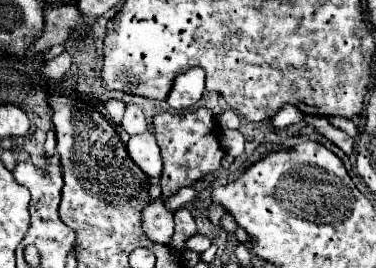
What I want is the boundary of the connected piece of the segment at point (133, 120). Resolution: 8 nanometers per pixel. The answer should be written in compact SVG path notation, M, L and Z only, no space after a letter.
M128 104L128 106L126 106L124 118L122 118L122 128L124 128L124 132L128 132L130 136L142 134L142 132L148 130L148 122L146 122L144 112L142 112L140 106L136 106L136 104Z

